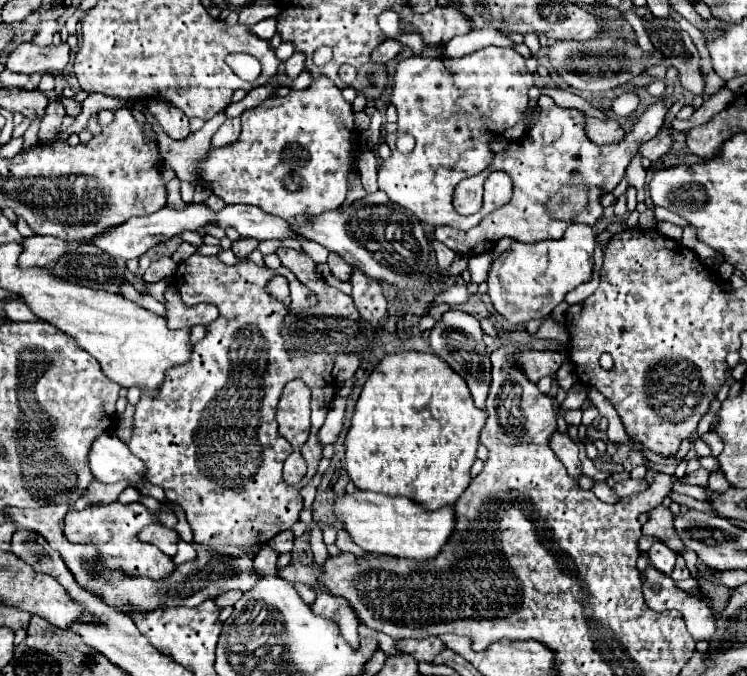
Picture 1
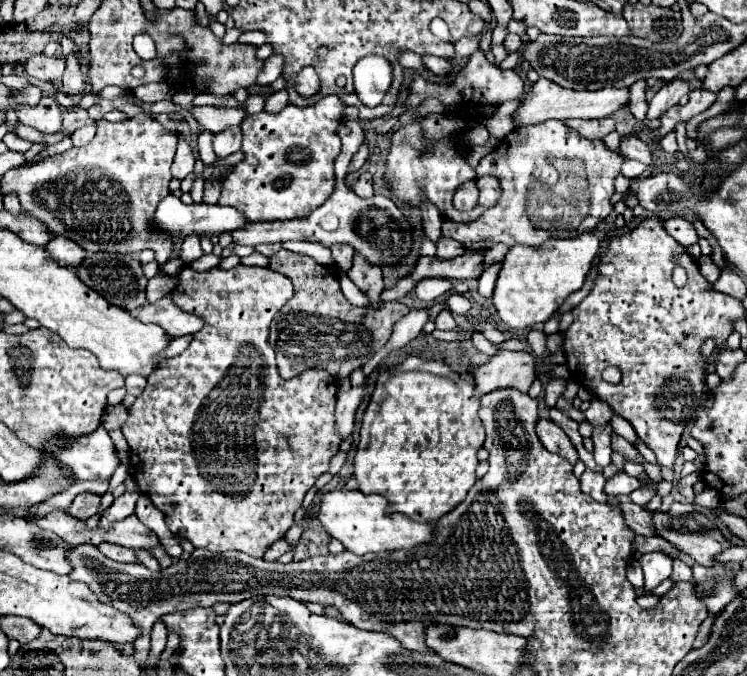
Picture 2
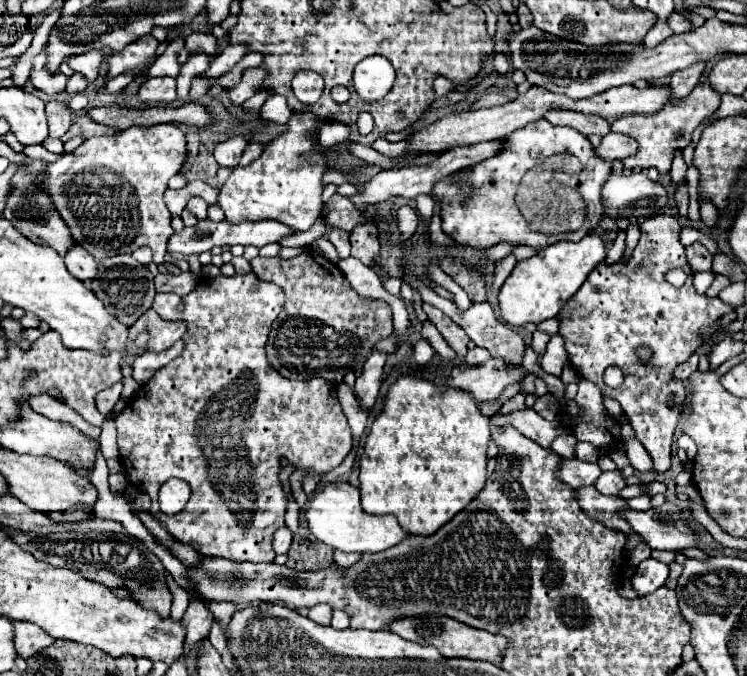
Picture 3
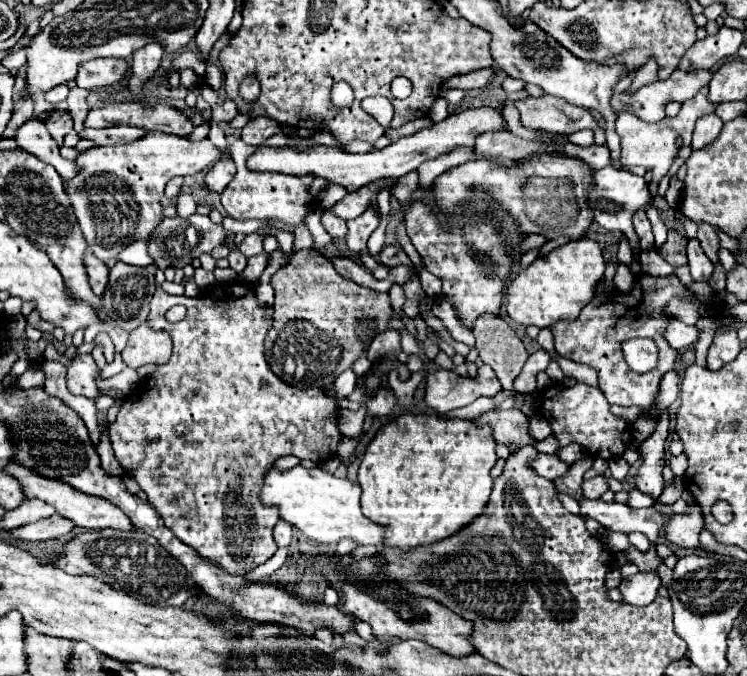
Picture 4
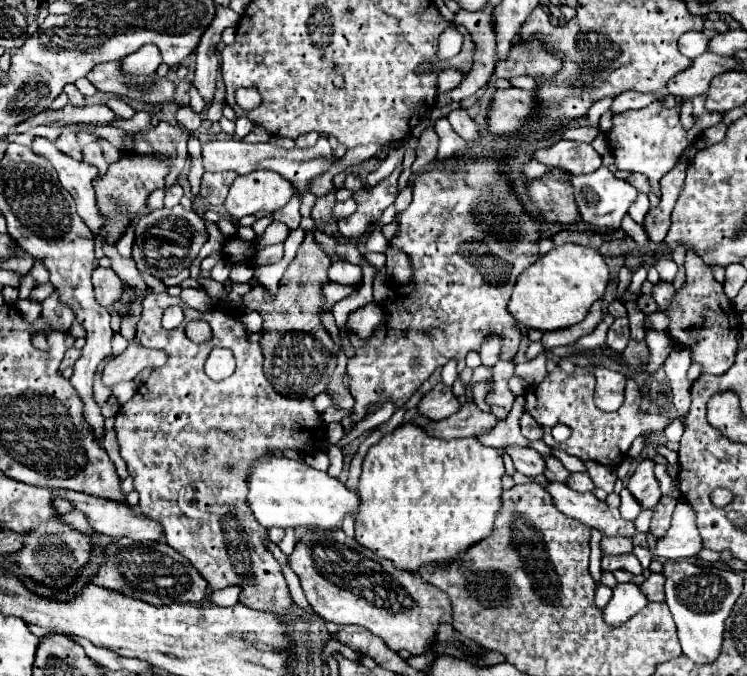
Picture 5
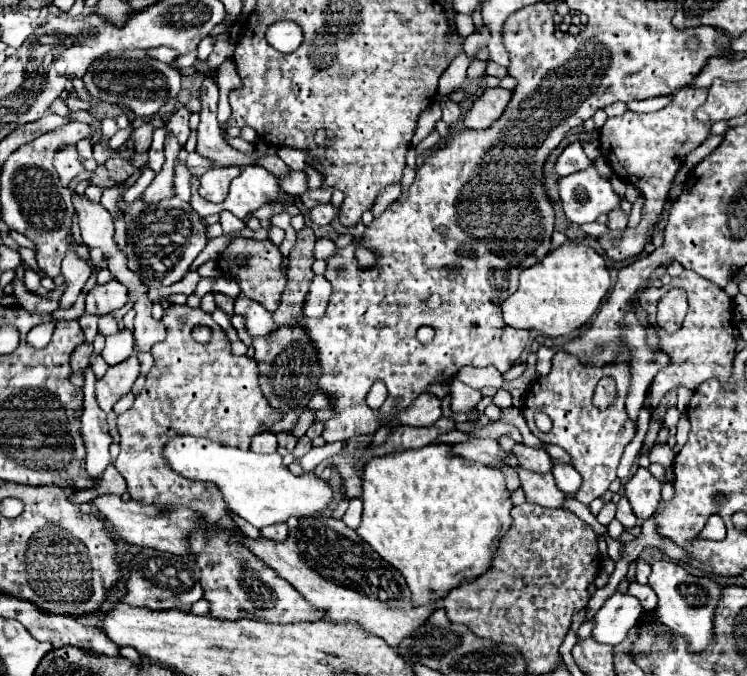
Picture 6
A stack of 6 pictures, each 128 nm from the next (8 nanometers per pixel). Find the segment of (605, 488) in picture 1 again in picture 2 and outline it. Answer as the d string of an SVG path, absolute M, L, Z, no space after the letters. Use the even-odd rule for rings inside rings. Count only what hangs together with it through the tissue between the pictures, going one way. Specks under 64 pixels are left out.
M586 470L580 478L580 486L586 494L590 494L596 502L608 502L608 494L604 492L604 484L606 484L606 478L600 474L600 472L594 472L594 470Z

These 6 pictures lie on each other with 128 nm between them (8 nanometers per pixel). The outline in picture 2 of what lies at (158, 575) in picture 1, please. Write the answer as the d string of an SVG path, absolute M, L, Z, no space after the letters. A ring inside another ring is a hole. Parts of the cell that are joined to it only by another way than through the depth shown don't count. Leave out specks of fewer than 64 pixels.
M134 490L134 492L124 492L124 496L116 498L116 500L112 502L112 506L108 506L108 508L102 512L102 516L100 516L100 520L98 520L98 526L100 526L100 528L110 528L114 522L120 522L120 520L132 516L132 514L134 514L134 504L136 504L136 500L138 500L138 490ZM136 550L136 558L138 558L138 562L144 564L146 568L150 568L150 570L160 570L160 562L158 562L150 552L146 552L146 550Z

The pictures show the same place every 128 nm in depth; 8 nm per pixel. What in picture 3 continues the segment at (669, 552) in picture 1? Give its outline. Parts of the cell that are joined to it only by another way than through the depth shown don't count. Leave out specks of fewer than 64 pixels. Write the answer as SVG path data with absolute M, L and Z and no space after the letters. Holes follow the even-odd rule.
M648 558L638 564L636 574L632 576L632 586L640 596L646 596L666 582L668 572L670 572L668 564L654 560L654 558Z

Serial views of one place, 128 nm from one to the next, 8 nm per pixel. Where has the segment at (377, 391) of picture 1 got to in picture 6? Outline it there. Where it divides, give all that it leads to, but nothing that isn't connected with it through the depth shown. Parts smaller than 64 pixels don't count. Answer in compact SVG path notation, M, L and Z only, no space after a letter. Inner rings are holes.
M428 444L418 450L392 452L392 456L372 458L362 476L364 512L358 536L368 542L390 566L398 568L414 594L414 604L422 606L444 598L448 590L464 578L480 576L488 570L502 536L510 528L512 502L500 468L472 464L460 456L452 456L452 444Z

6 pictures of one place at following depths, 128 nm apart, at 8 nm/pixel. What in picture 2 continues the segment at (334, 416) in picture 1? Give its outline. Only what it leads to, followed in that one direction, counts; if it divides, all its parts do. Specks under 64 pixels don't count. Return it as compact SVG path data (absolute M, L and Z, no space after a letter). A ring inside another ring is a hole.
M350 388L348 392L338 394L336 402L336 430L340 432L340 438L346 440L354 430L354 412L358 404L362 402L364 390L362 388Z

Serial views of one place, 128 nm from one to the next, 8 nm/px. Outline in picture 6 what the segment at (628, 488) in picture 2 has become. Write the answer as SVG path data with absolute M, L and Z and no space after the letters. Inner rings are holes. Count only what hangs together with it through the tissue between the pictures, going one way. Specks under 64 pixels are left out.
M554 460L554 480L556 480L556 486L566 492L566 494L576 494L580 490L580 472L576 472L576 468L572 468L570 464L562 464L562 462L556 462Z

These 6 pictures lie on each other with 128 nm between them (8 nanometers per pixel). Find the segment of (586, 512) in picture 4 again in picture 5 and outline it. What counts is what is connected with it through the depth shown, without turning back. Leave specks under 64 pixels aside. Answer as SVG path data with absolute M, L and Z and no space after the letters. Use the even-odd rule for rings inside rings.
M548 484L546 490L552 496L552 502L560 512L570 518L576 518L606 536L634 536L636 526L630 520L624 520L618 508L608 506L606 502L598 500L592 492L574 492L566 484Z

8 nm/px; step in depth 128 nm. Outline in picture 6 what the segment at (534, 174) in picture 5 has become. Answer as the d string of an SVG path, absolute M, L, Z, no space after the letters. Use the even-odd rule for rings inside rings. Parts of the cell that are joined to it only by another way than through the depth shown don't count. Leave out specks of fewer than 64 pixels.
M588 168L588 170L582 170L582 172L574 172L570 176L558 178L558 190L560 190L562 206L564 206L564 212L566 212L568 220L572 220L576 224L594 222L594 220L598 220L600 214L610 214L612 210L620 208L620 204L622 204L620 196L612 190L610 180L602 178L594 168Z

